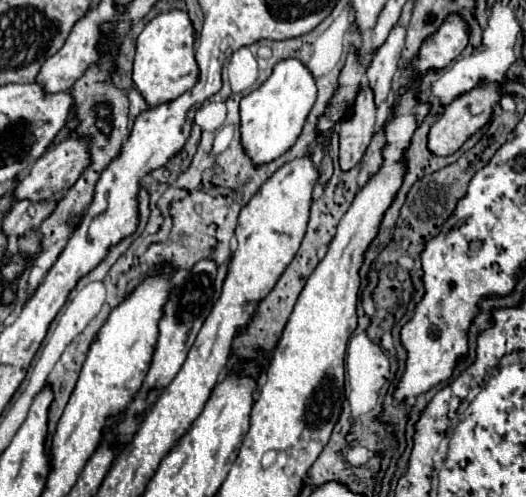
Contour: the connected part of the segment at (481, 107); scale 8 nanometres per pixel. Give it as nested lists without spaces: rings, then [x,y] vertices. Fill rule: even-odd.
[[[485,84],[481,88],[473,88],[465,94],[461,94],[457,100],[453,100],[443,114],[437,118],[437,122],[431,126],[429,134],[427,134],[427,148],[435,154],[435,156],[449,156],[453,152],[457,152],[461,148],[461,144],[475,134],[481,126],[485,126],[491,116],[493,116],[493,106],[499,102],[501,98],[501,90],[497,84]]]

